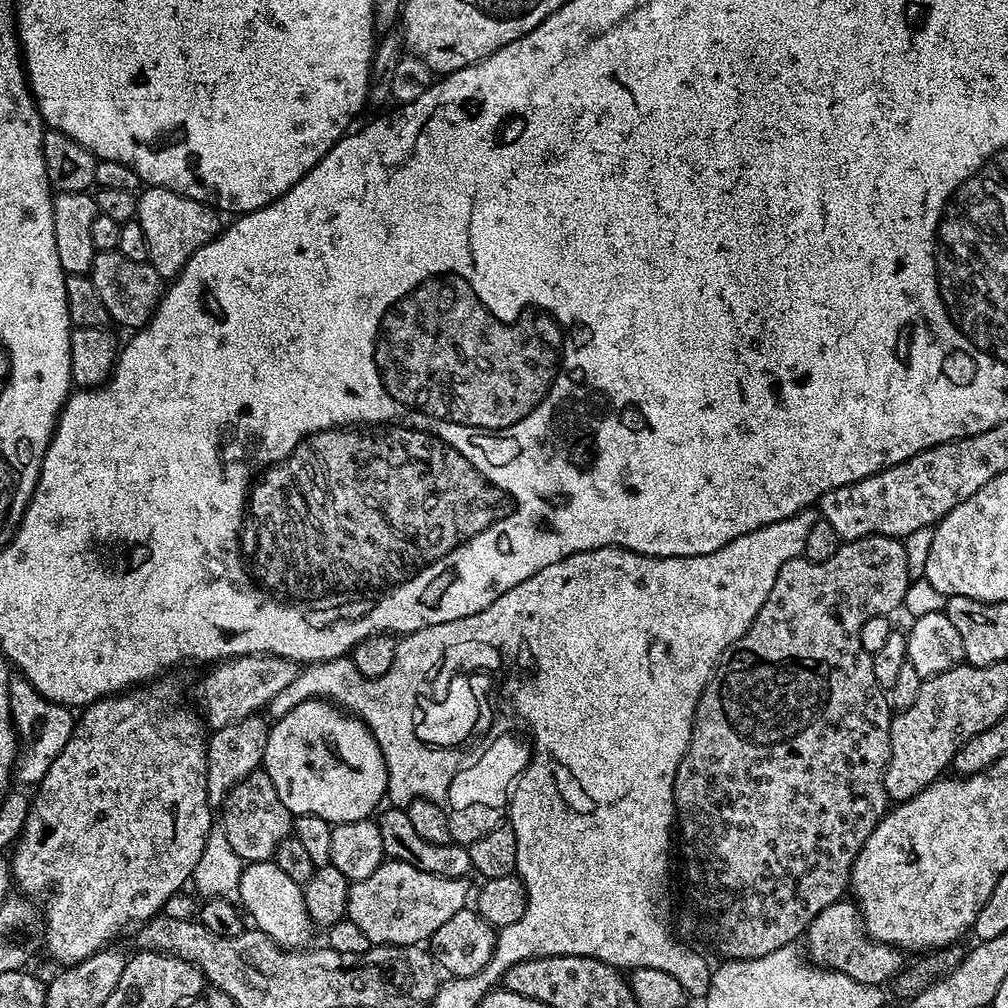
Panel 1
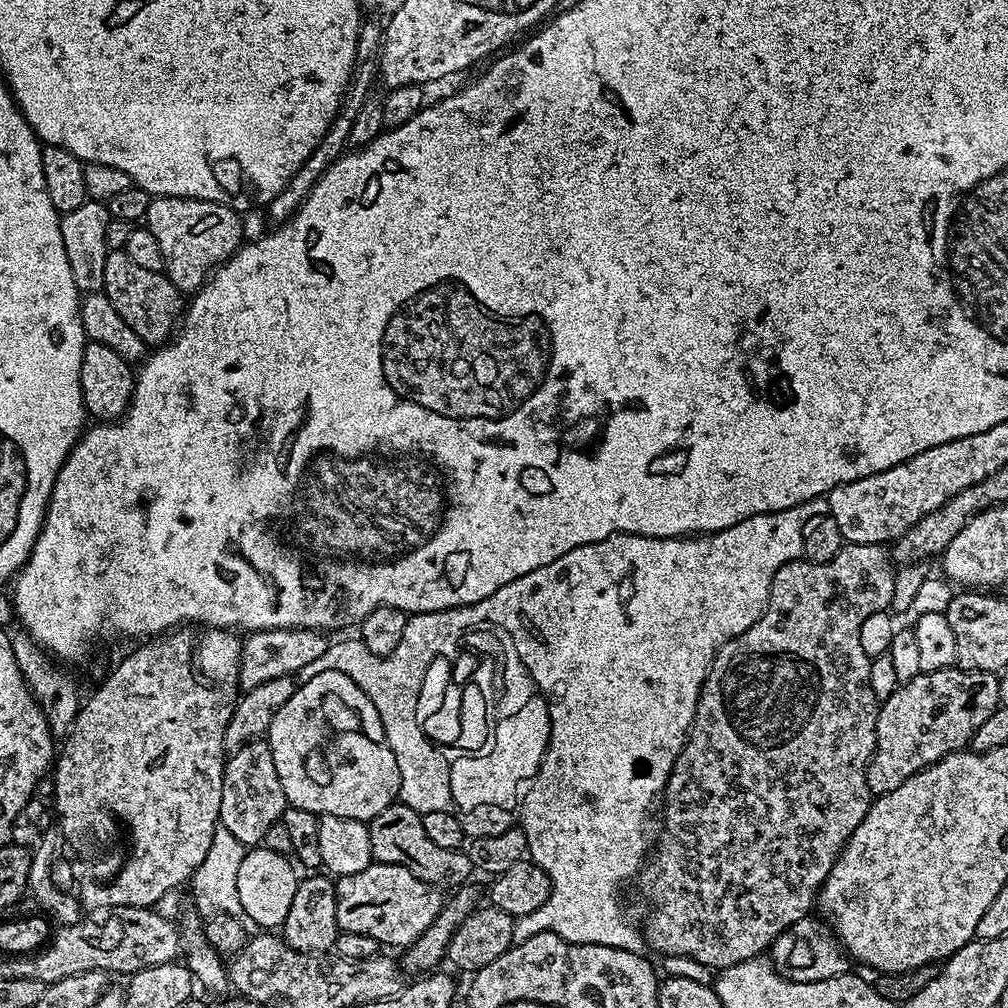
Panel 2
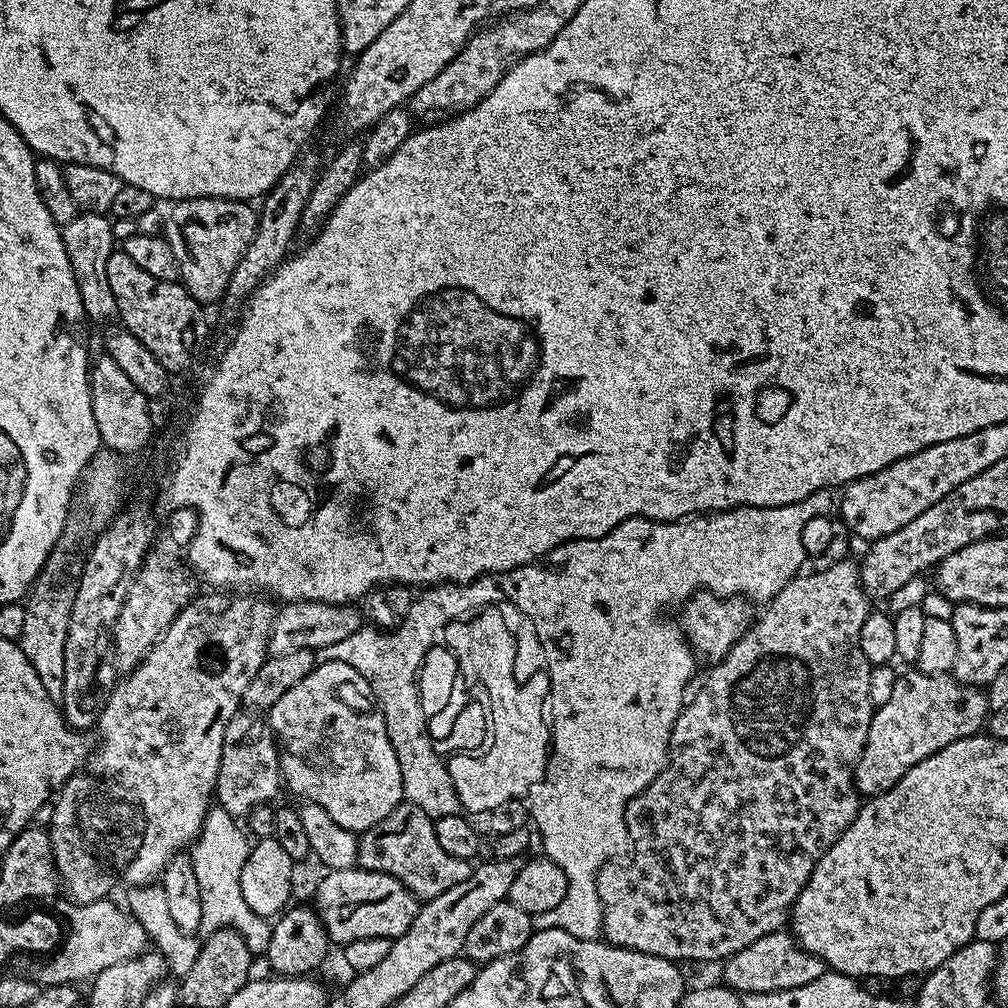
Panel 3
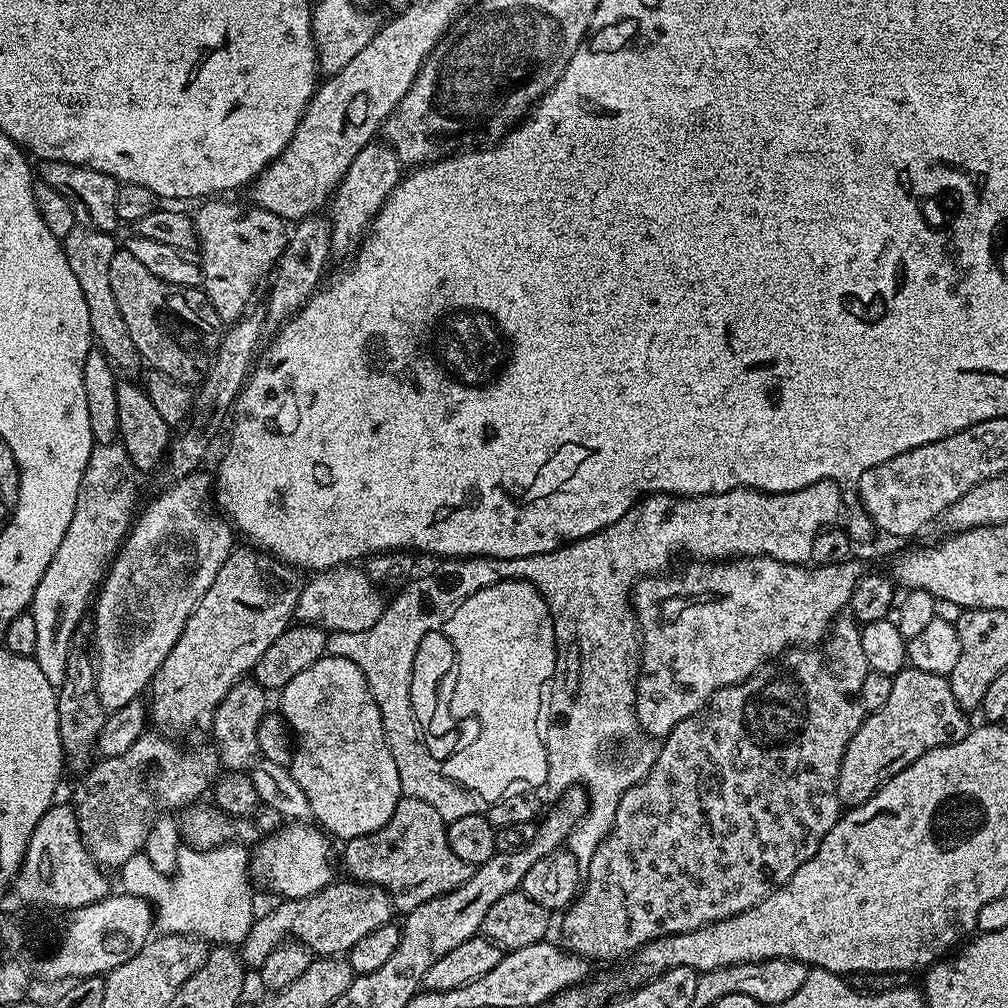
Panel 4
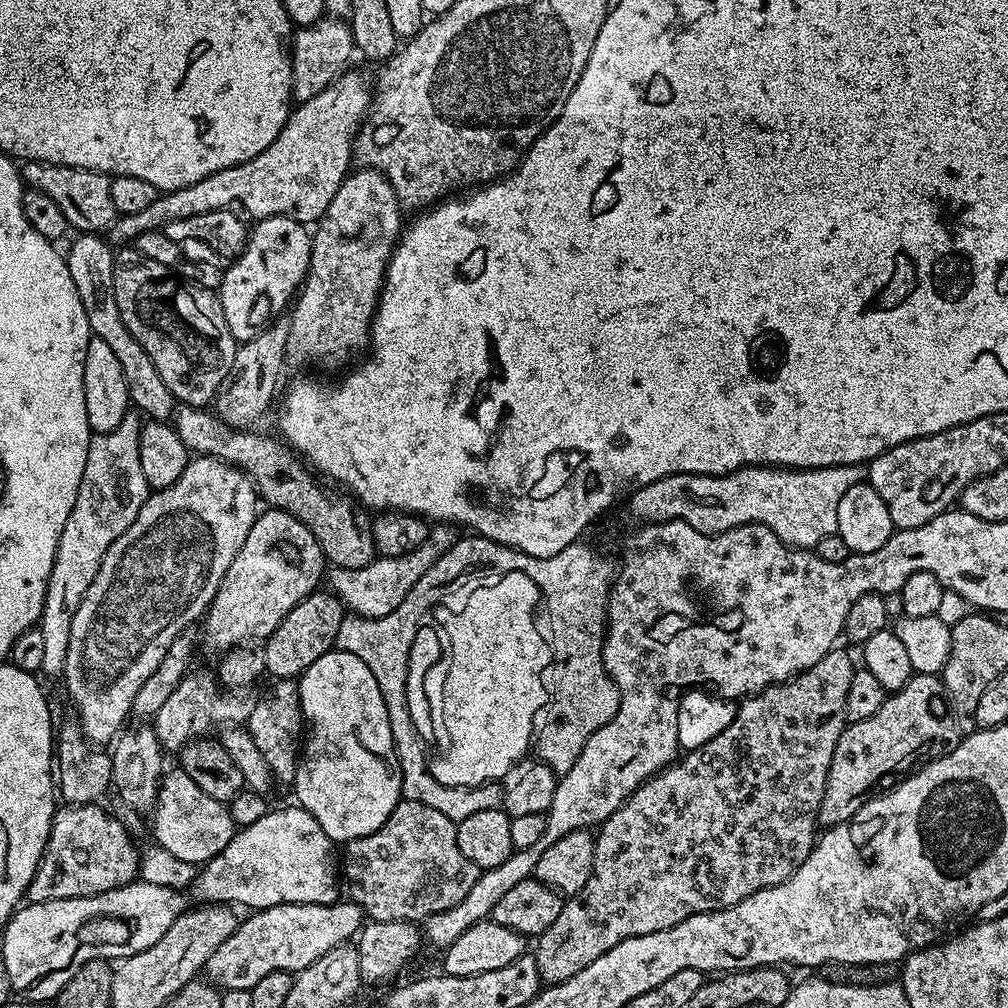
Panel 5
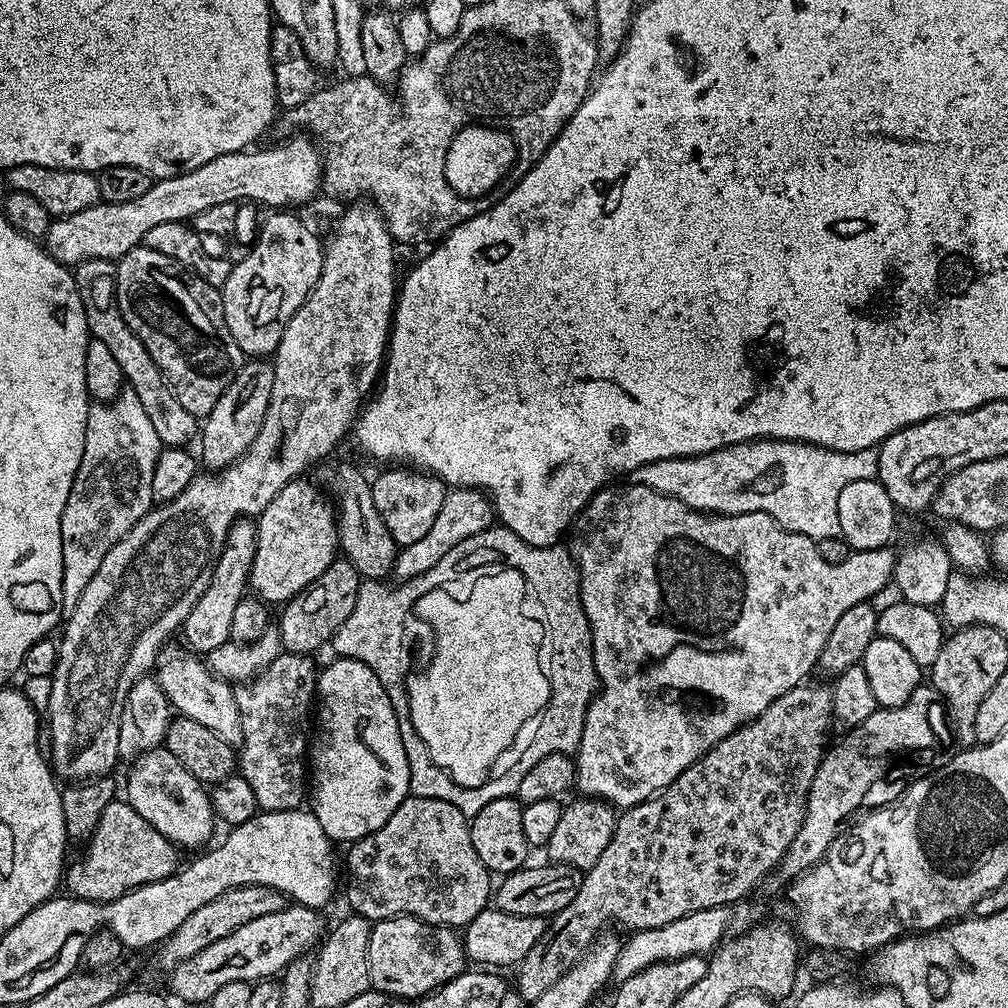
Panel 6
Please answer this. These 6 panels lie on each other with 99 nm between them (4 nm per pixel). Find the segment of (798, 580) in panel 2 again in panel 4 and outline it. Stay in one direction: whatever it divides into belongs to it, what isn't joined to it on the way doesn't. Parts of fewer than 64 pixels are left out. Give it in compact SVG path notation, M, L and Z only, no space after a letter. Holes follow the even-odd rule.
M851 618L837 619L831 625L831 635L823 641L822 646L797 646L781 652L775 660L763 664L740 684L719 688L706 705L708 716L701 715L699 718L678 722L678 726L674 726L670 734L663 737L661 744L664 745L659 745L652 769L634 786L630 786L626 794L622 794L618 810L614 814L614 826L608 837L598 846L598 850L594 850L594 858L590 858L586 865L582 887L576 899L563 913L565 916L560 924L559 939L567 951L588 962L616 960L619 956L627 957L635 953L636 949L649 944L651 940L698 930L702 926L713 924L715 920L737 916L762 902L775 888L781 888L792 877L794 870L802 866L802 862L814 858L818 846L822 846L822 838L830 834L842 815L842 805L838 798L838 774L842 758L846 754L846 746L850 746L850 738L854 738L866 715L860 695L862 682L870 669L866 654L862 651L860 629L861 625Z

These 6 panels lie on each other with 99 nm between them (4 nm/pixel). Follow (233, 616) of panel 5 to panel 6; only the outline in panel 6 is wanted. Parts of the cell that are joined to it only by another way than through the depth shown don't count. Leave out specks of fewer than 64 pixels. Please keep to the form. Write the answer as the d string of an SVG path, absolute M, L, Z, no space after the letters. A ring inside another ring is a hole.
M308 478L291 480L255 521L257 549L248 584L265 605L280 606L291 600L338 559L338 516L325 496Z

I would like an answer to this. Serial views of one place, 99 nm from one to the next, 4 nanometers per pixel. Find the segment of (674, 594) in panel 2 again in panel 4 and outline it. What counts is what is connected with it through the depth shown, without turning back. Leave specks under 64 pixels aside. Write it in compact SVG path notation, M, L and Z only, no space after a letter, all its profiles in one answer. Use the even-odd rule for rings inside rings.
M835 479L823 480L793 492L771 493L759 492L753 488L735 488L709 496L648 494L637 500L626 514L622 514L622 518L618 518L618 522L595 532L593 536L576 540L573 544L563 544L553 552L513 560L499 560L489 556L445 559L441 563L444 565L437 572L420 576L417 580L409 579L403 585L405 588L393 600L391 597L382 618L378 618L378 622L374 622L370 630L331 633L328 637L327 655L346 658L362 670L374 702L382 714L382 726L388 736L390 754L394 754L394 766L398 766L401 793L434 806L434 810L438 810L438 814L446 822L466 818L466 814L478 811L476 804L468 804L474 800L474 793L439 773L435 755L428 750L422 734L418 734L419 724L410 698L414 654L423 637L424 628L445 618L453 605L464 597L489 588L499 580L530 581L540 591L544 601L552 605L560 640L559 679L555 687L555 697L551 699L548 710L546 727L543 729L546 762L549 763L546 784L556 794L565 792L568 788L583 786L590 797L586 817L588 828L576 827L566 841L567 851L574 854L579 864L586 866L590 858L594 858L594 850L598 850L598 846L610 834L622 794L626 794L630 786L641 780L652 769L652 763L656 760L657 749L653 741L641 732L640 725L636 723L638 625L636 613L632 610L632 590L636 581L645 576L663 573L669 567L667 564L671 562L672 556L679 552L693 552L697 561L720 562L725 558L741 556L769 556L787 564L807 565L810 561L810 545L814 543L817 533L821 528L835 525L839 521L836 520L840 516L840 488L837 484L839 483ZM616 740L629 743L621 750L620 757L616 757L616 752L612 749Z

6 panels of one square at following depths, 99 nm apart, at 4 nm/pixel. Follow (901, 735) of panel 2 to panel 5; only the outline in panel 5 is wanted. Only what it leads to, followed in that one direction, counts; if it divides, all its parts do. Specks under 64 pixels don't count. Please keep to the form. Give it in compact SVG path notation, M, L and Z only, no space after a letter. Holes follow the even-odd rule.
M913 674L900 692L885 695L882 706L878 706L878 714L851 721L838 738L838 746L834 746L834 758L830 758L830 774L826 778L819 823L831 826L846 822L881 790L895 788L898 781L909 775L925 758L943 756L945 752L954 750L954 746L958 746L962 739L962 732L956 727L958 721L949 705L943 679L939 675Z

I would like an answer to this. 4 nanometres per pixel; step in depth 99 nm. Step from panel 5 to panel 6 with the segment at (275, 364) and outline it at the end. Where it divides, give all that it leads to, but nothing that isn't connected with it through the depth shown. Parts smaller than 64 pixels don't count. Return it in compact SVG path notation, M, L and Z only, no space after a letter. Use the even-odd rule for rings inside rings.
M252 358L241 366L230 386L226 386L222 398L214 402L214 410L203 417L198 432L198 460L203 467L204 464L208 467L205 469L229 468L234 461L242 458L242 454L246 454L254 438L258 438L258 430L262 430L262 418L266 418L266 406L270 406L270 390L273 386L274 370L267 359Z

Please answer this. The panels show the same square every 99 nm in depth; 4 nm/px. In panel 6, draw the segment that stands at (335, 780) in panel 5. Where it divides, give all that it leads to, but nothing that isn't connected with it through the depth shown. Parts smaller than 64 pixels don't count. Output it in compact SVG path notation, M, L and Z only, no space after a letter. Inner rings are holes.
M336 658L333 661L333 664L328 664L325 668L323 665L316 677L318 707L314 712L314 735L310 740L310 811L317 816L319 825L322 826L328 839L332 842L337 842L337 840L355 842L374 834L382 826L386 826L390 814L394 814L394 810L398 810L398 806L410 794L408 791L410 786L410 758L406 758L406 746L402 746L402 730L398 730L398 714L391 705L390 697L386 694L382 682L378 682L378 677L374 671L370 670L370 667L366 666L365 663L357 660Z

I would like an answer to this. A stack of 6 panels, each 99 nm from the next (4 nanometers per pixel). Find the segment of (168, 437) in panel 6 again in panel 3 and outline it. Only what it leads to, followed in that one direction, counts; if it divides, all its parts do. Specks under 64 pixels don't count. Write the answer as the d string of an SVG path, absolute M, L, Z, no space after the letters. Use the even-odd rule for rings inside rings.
M81 212L80 215L74 218L74 222L63 225L62 228L66 258L70 258L70 270L74 270L74 282L78 282L78 294L82 294L85 317L92 322L95 322L95 320L112 322L117 319L118 302L114 298L112 291L110 291L110 282L106 279L106 262L110 262L110 254L118 244L112 233L112 223L113 221L105 213Z

